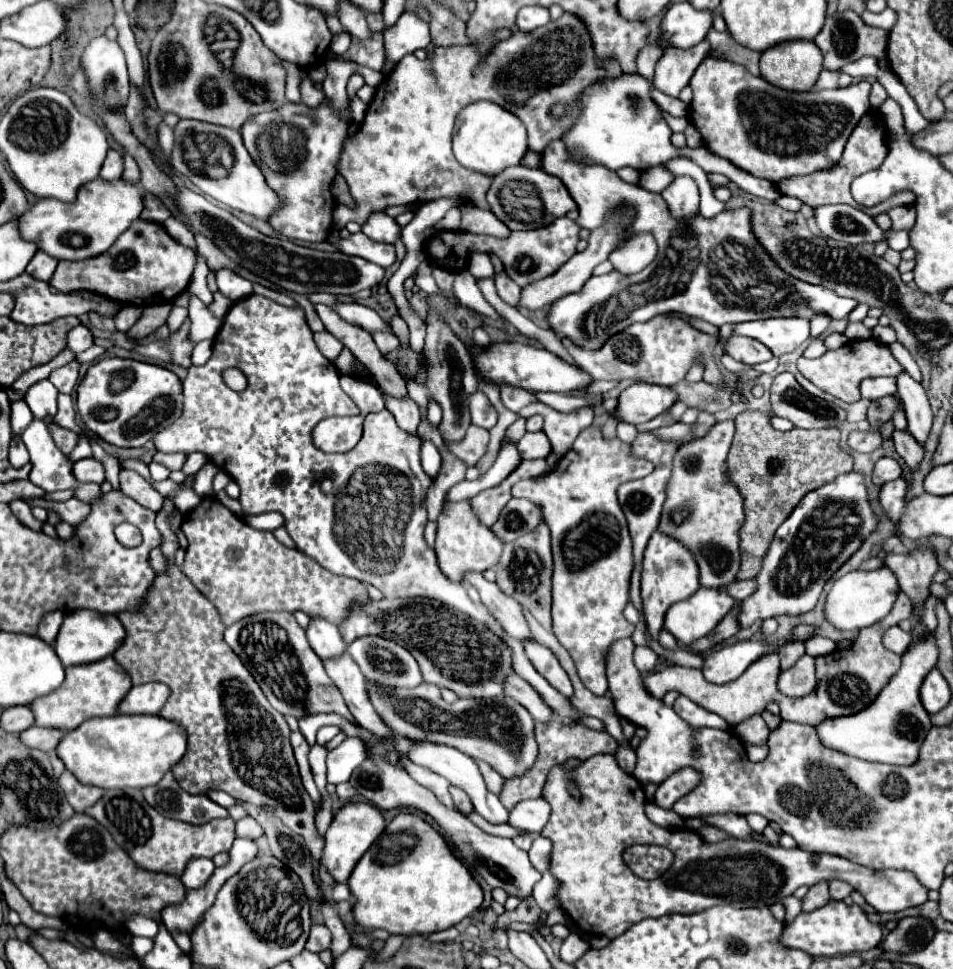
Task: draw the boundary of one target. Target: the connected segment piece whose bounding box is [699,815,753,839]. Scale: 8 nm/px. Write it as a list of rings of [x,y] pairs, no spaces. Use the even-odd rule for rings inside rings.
[[[707,815],[707,817],[699,817],[699,819],[705,825],[713,825],[717,829],[723,829],[737,839],[749,839],[753,833],[753,829],[747,825],[745,817],[741,817],[741,815]]]

